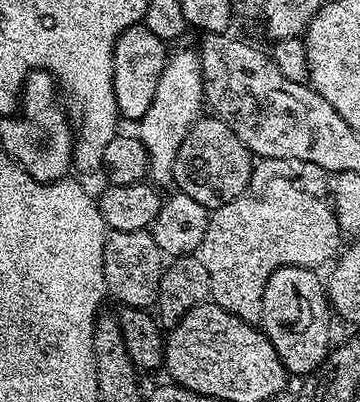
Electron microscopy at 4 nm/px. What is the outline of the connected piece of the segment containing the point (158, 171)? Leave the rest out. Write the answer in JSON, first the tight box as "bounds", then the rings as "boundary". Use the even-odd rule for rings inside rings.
{"bounds":[137,49,204,188],"boundary":[[[194,49],[179,50],[176,54],[174,51],[161,72],[161,80],[157,82],[157,93],[153,96],[153,104],[149,104],[149,112],[145,112],[145,116],[137,122],[139,126],[137,137],[148,154],[147,174],[156,187],[164,188],[163,186],[172,185],[173,160],[177,160],[177,148],[181,148],[181,140],[189,136],[189,128],[193,128],[193,124],[204,110],[200,55]]]}

